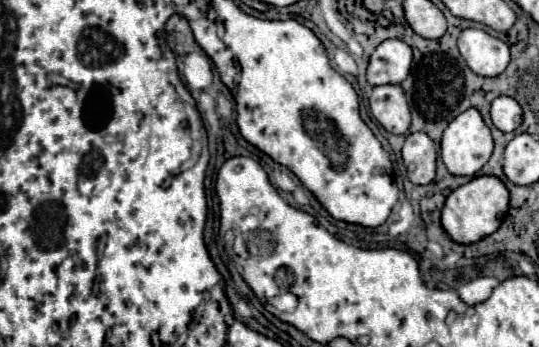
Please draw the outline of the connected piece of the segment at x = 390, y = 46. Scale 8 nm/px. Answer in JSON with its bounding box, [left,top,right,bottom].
[367,39,413,85]

